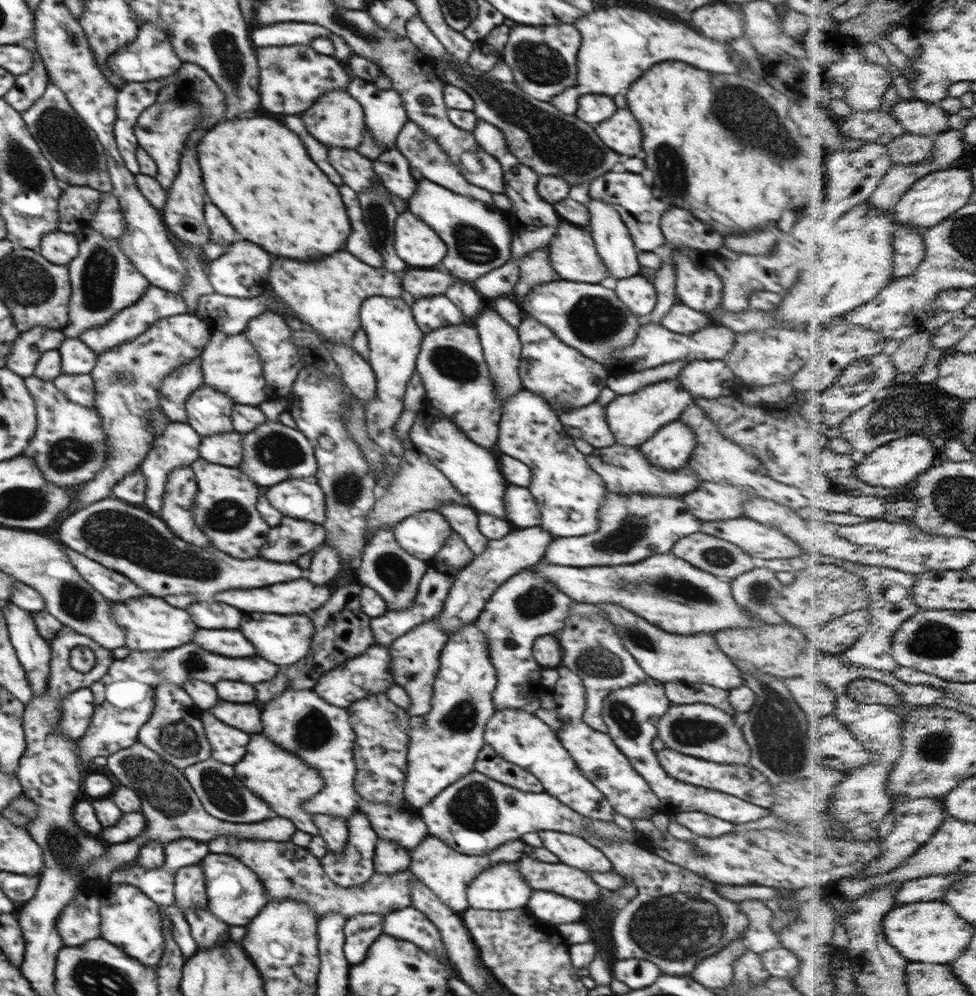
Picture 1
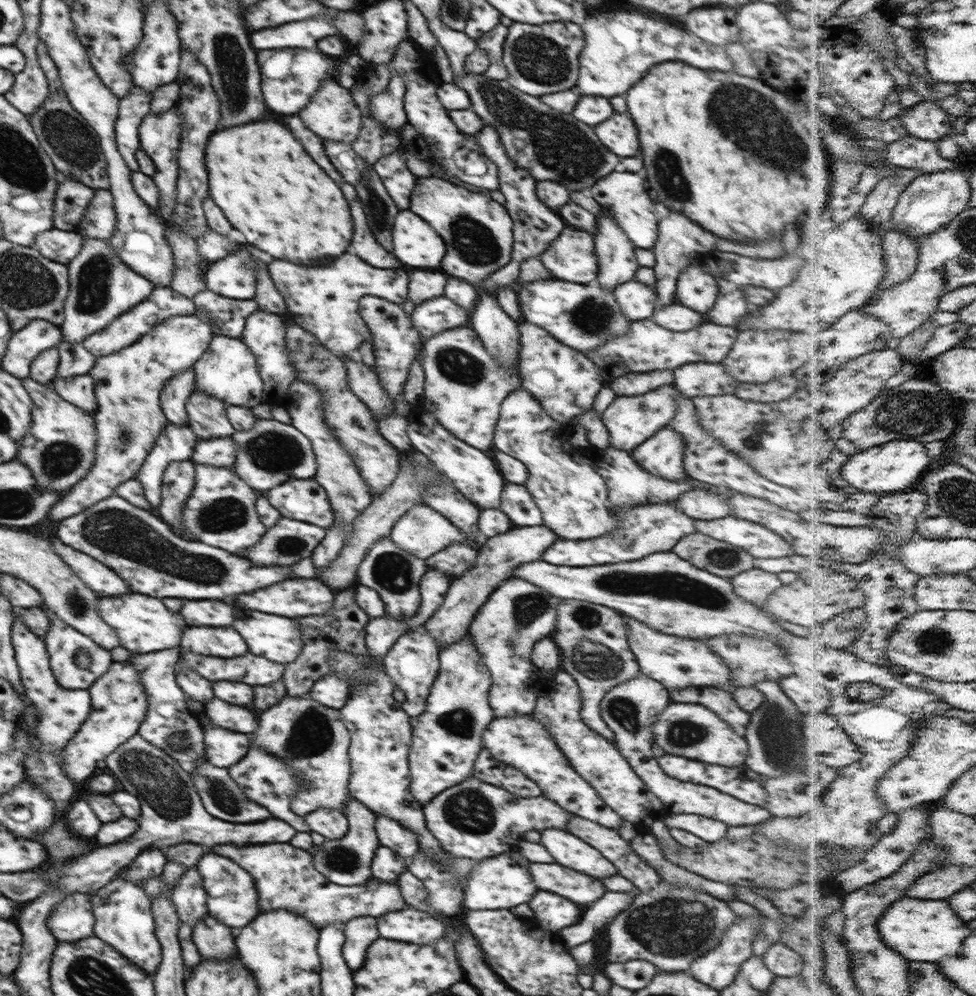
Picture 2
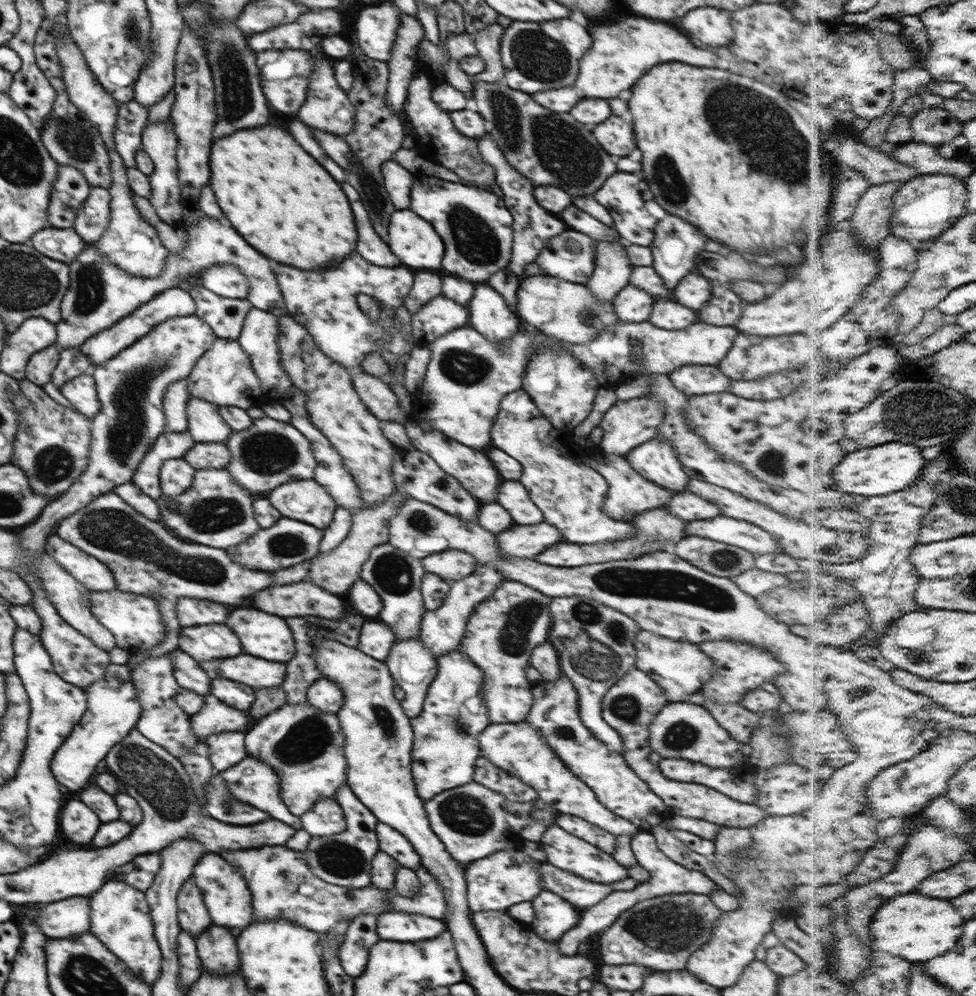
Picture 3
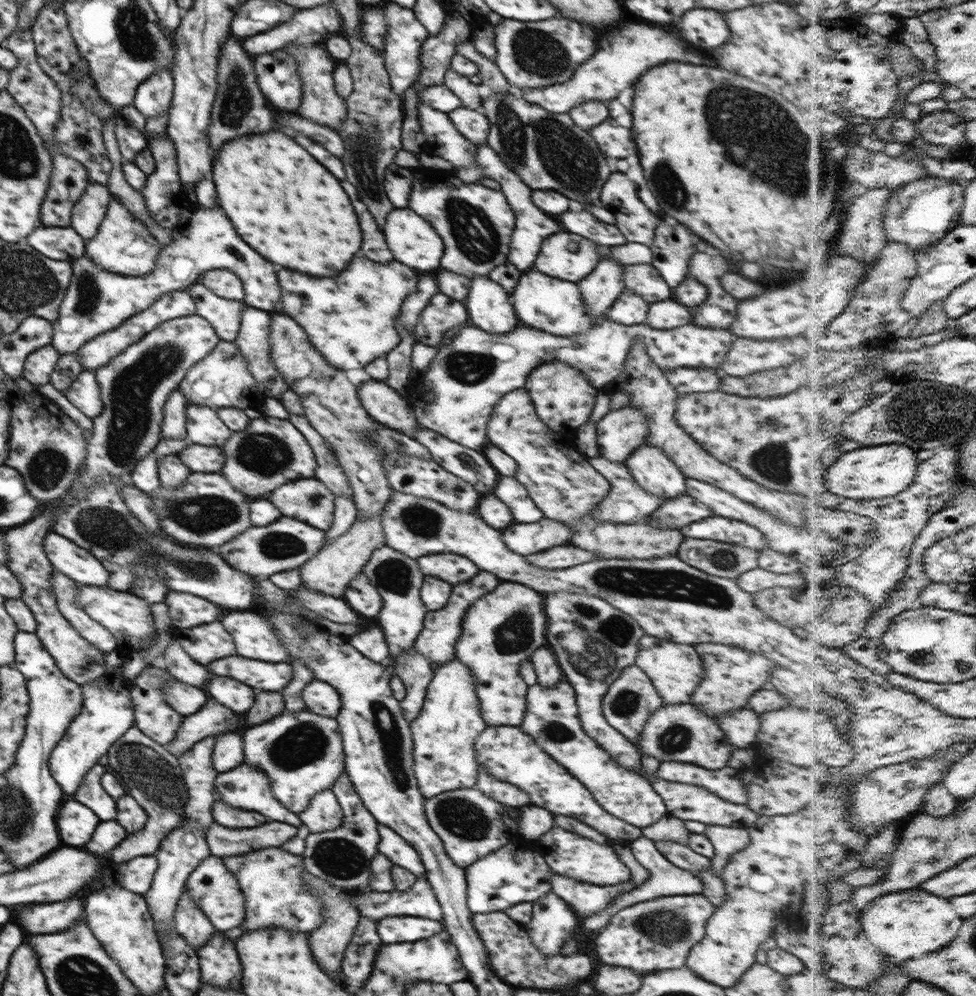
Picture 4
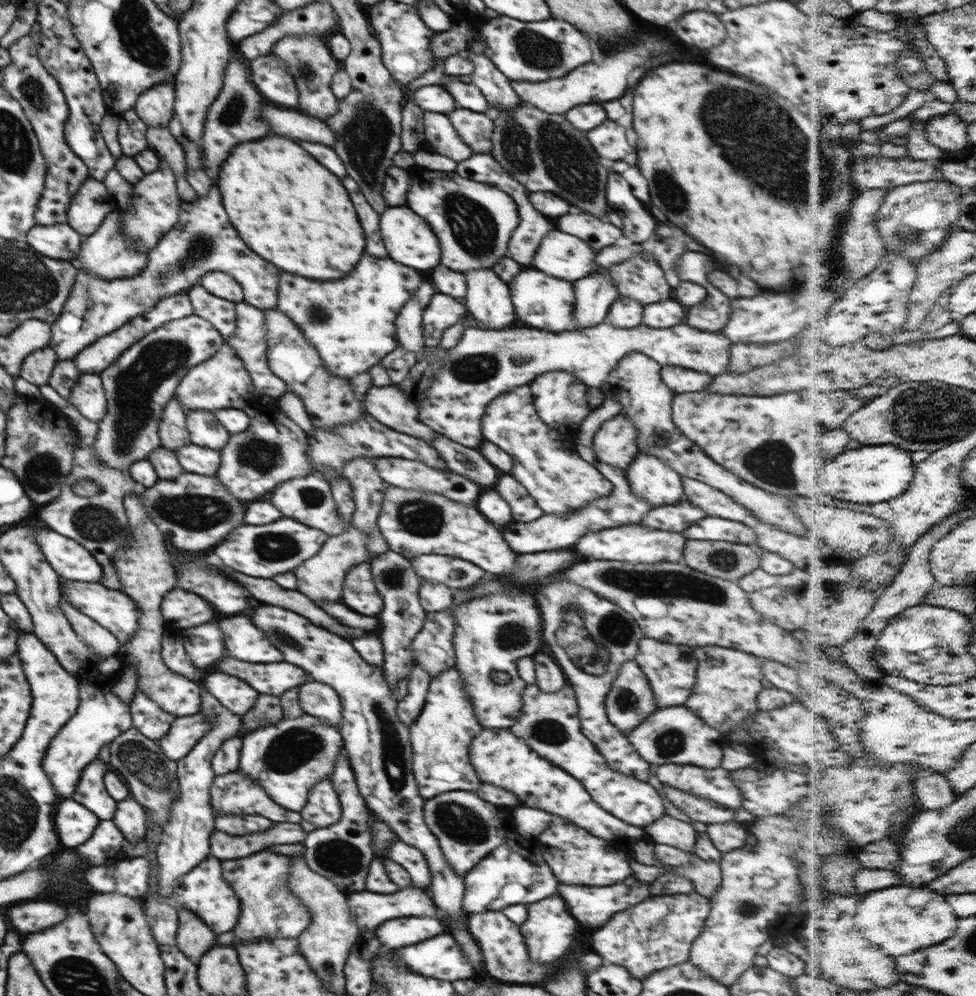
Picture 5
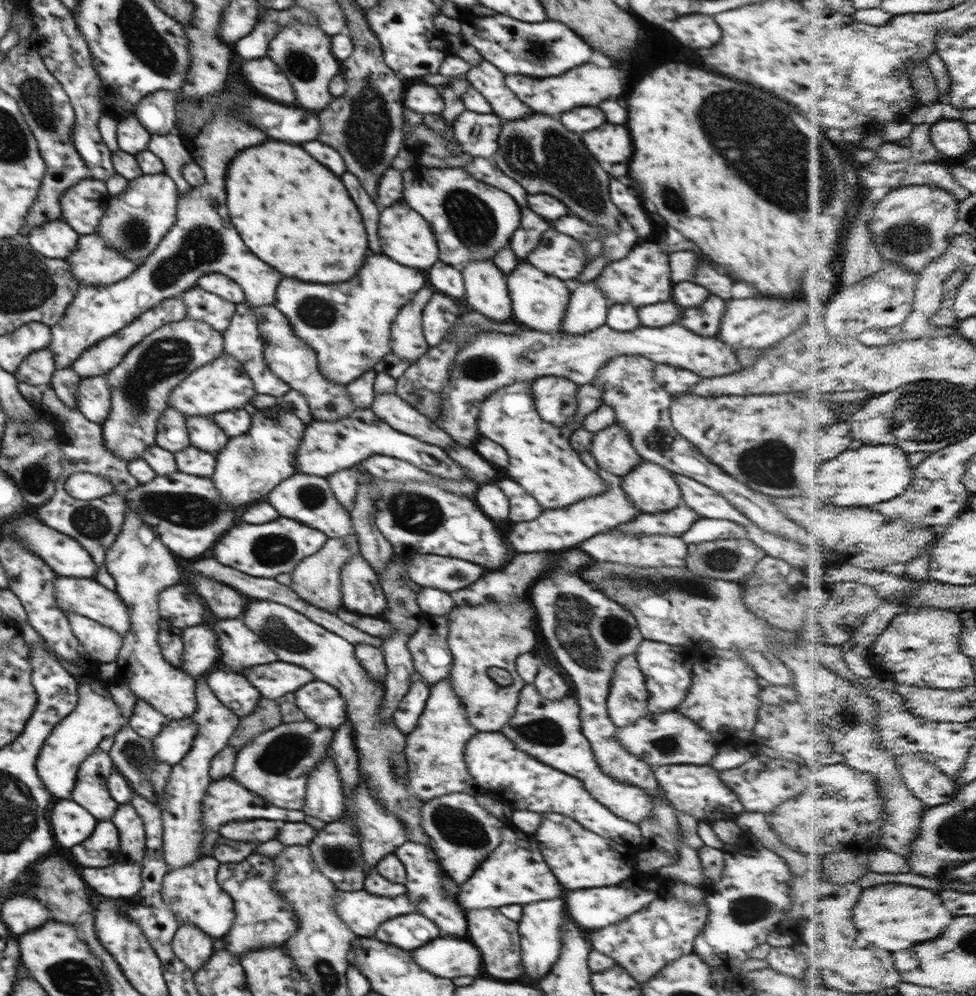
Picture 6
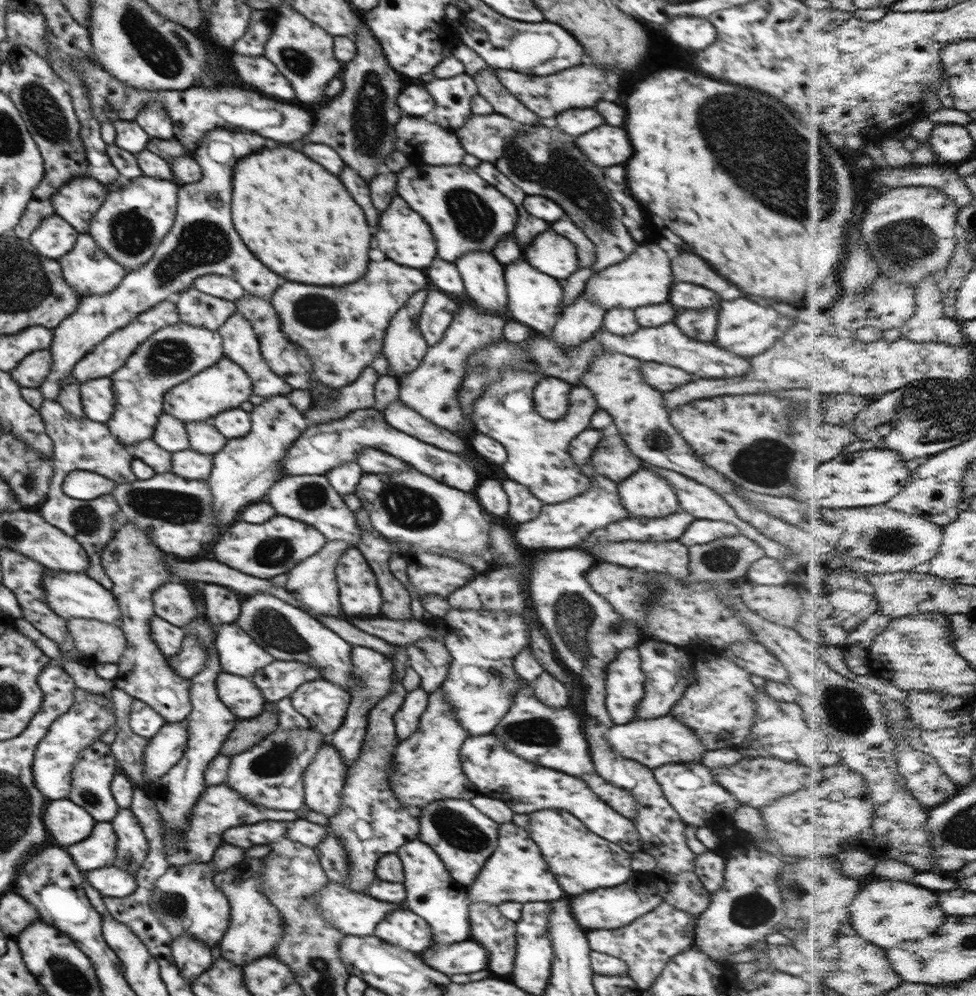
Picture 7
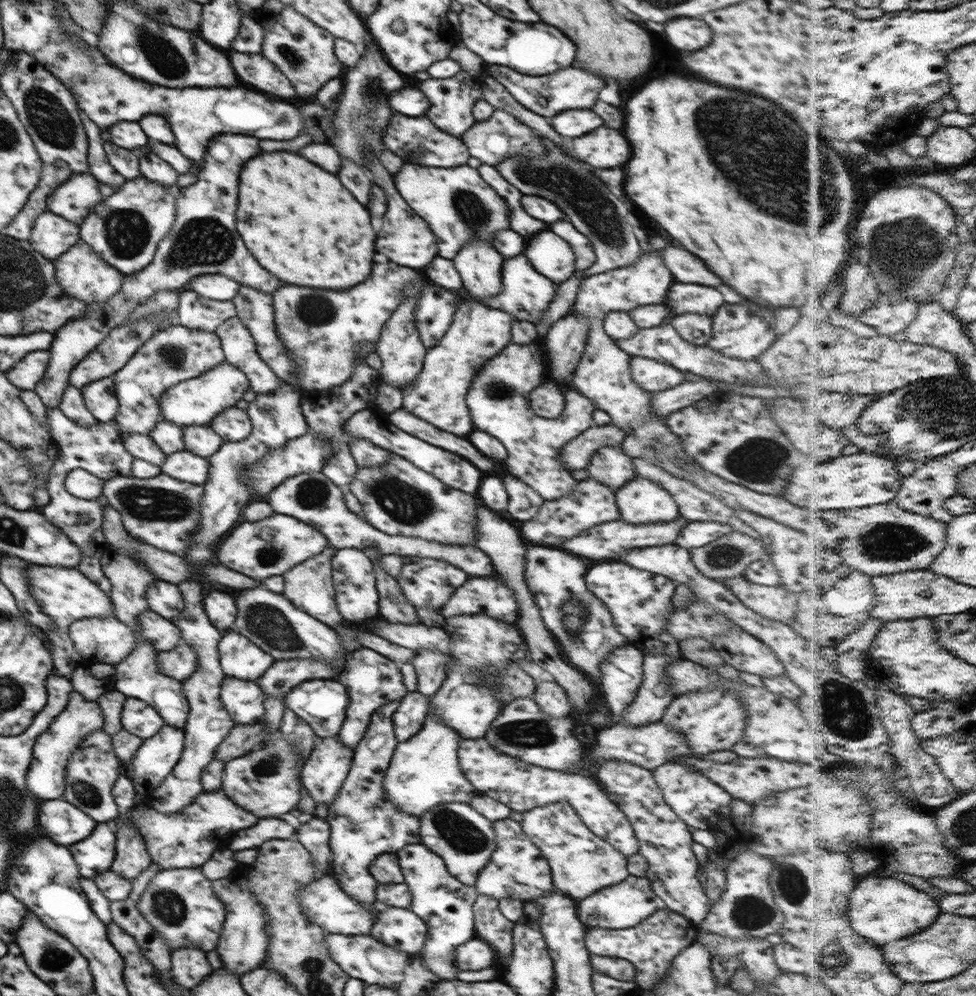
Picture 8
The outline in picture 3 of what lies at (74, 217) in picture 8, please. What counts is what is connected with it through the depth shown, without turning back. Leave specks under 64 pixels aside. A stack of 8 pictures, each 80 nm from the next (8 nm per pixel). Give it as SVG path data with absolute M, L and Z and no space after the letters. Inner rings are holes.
M90 186L88 198L79 208L72 226L86 244L95 243L103 235L104 229L109 223L110 203L109 189Z

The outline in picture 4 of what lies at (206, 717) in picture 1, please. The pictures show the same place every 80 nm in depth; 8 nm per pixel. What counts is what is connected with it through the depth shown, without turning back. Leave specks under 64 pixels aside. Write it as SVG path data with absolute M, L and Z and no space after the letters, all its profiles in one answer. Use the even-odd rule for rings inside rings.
M240 731L217 735L212 753L213 767L219 772L228 772L243 763L243 738Z

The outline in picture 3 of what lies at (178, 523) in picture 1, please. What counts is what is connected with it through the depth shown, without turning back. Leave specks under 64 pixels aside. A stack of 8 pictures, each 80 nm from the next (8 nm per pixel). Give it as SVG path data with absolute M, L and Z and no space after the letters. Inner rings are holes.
M183 458L170 459L162 463L159 474L161 492L170 506L175 503L176 496L182 496L182 493L191 487L194 473L195 468Z

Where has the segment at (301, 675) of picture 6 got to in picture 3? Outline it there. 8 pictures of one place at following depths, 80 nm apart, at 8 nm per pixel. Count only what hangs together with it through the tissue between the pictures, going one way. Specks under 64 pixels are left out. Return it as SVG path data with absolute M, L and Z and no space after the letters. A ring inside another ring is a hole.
M240 654L234 658L224 658L224 660L210 660L210 662L200 662L204 672L210 678L228 678L242 682L252 688L274 688L284 682L286 676L286 666L280 662L268 662L260 660L256 656Z

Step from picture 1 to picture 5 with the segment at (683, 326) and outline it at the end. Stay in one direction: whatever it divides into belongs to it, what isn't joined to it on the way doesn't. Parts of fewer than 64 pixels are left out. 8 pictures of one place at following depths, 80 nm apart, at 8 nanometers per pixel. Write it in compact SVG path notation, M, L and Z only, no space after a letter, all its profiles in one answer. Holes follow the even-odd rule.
M673 298L644 305L642 325L650 328L670 328L685 322L687 308Z

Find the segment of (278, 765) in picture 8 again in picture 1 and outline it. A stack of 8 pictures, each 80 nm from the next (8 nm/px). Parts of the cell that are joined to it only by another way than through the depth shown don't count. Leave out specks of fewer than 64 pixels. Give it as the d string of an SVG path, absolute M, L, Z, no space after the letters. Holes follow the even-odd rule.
M312 688L286 690L274 702L268 702L261 712L262 730L274 744L300 757L310 768L320 772L324 781L322 790L304 802L304 810L313 814L332 815L346 822L361 803L355 791L356 765L353 748L356 733L346 708L328 704Z

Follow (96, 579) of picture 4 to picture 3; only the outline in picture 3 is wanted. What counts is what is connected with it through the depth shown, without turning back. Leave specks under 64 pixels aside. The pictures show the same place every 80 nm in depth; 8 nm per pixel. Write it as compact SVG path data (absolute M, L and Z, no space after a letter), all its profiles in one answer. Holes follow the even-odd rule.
M57 535L50 536L45 544L47 552L62 569L79 580L90 591L111 591L116 588L112 572L100 560L80 550Z

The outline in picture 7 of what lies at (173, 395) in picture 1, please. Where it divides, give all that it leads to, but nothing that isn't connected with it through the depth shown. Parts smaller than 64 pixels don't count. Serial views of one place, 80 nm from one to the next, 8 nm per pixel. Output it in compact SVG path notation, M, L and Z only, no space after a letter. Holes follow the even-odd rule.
M162 413L151 438L166 452L175 453L189 448L185 423L169 414Z

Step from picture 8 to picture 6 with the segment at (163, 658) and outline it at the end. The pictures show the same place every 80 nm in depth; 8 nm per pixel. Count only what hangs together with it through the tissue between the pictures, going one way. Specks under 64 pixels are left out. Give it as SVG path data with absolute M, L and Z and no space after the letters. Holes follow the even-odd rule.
M192 625L183 628L184 654L181 660L181 670L191 677L202 675L220 656L216 634L212 628Z

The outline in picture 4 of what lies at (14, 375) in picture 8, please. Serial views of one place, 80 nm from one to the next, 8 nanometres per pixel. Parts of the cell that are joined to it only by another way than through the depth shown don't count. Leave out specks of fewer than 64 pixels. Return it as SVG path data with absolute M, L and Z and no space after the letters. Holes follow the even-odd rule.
M51 344L31 352L25 360L21 376L35 386L48 384L60 355Z

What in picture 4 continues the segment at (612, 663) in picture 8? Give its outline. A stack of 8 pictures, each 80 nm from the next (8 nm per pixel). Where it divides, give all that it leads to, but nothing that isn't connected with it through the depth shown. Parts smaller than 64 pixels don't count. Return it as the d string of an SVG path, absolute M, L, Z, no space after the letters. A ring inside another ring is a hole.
M634 664L624 668L621 675L609 686L608 692L602 699L601 711L608 724L611 724L618 732L631 740L637 746L638 753L643 754L639 748L639 734L642 732L648 717L662 705L663 700L653 682L639 666Z

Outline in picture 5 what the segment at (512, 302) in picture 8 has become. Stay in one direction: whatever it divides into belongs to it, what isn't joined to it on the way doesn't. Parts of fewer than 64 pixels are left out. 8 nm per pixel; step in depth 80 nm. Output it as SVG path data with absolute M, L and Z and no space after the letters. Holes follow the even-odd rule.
M532 266L521 268L521 271L509 282L511 301L518 325L541 331L561 333L574 331L577 323L574 320L576 310L573 283L544 274Z

